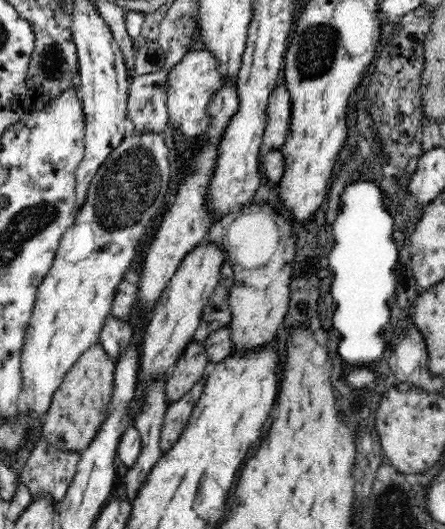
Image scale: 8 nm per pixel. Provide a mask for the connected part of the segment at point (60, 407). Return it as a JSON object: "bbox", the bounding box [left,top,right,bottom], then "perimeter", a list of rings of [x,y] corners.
{"bbox":[43,342,115,452],"perimeter":[[[98,342],[90,346],[71,366],[64,382],[53,394],[50,408],[44,416],[43,439],[58,450],[78,452],[94,440],[102,422],[108,416],[108,406],[114,392],[115,361],[112,360]]]}

